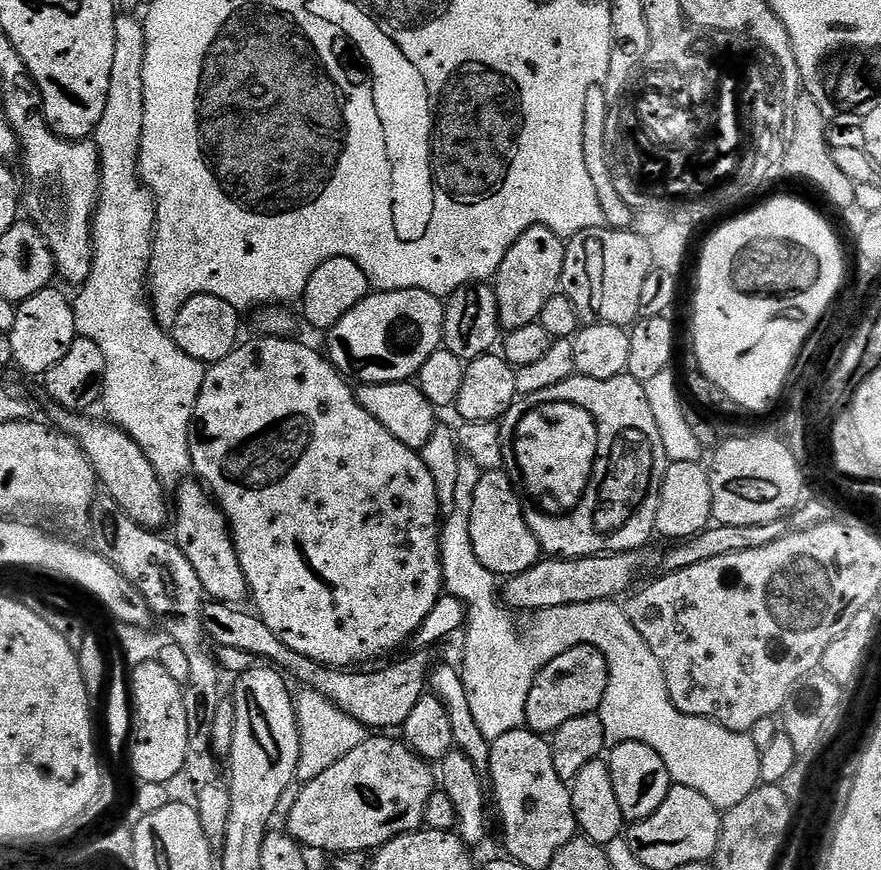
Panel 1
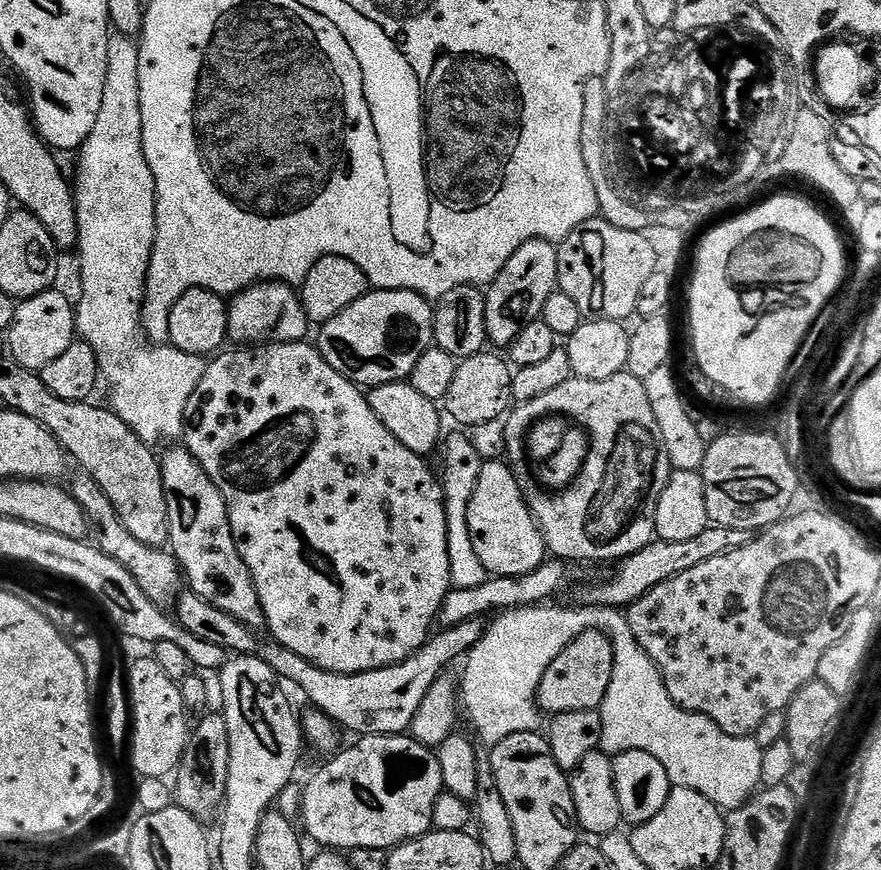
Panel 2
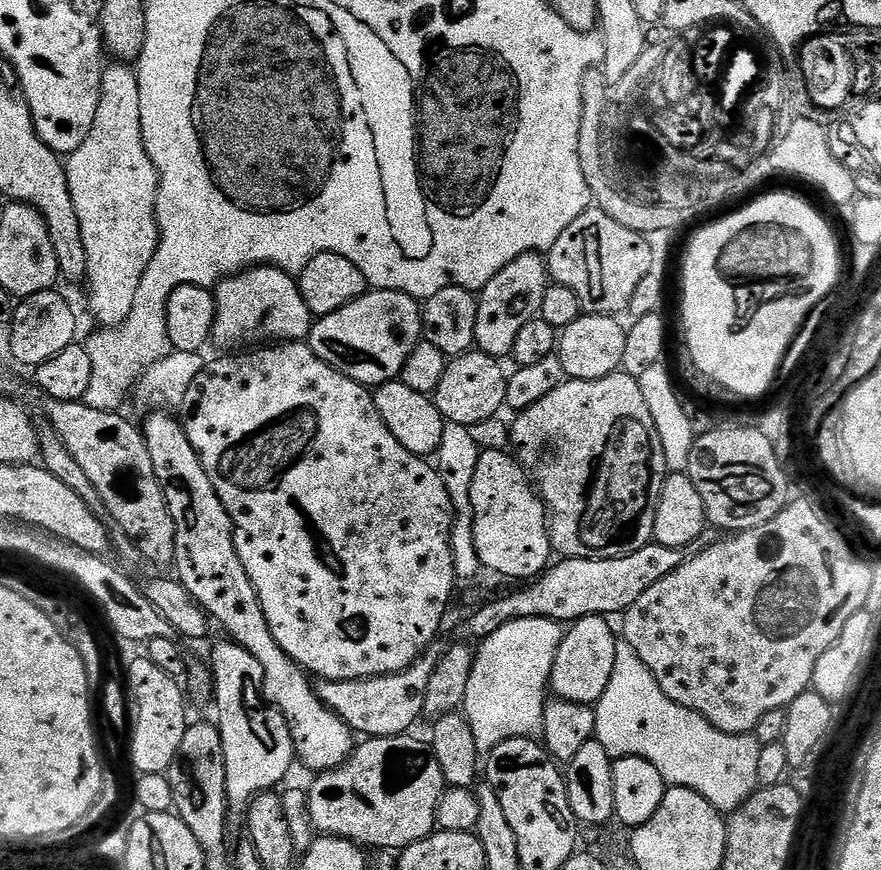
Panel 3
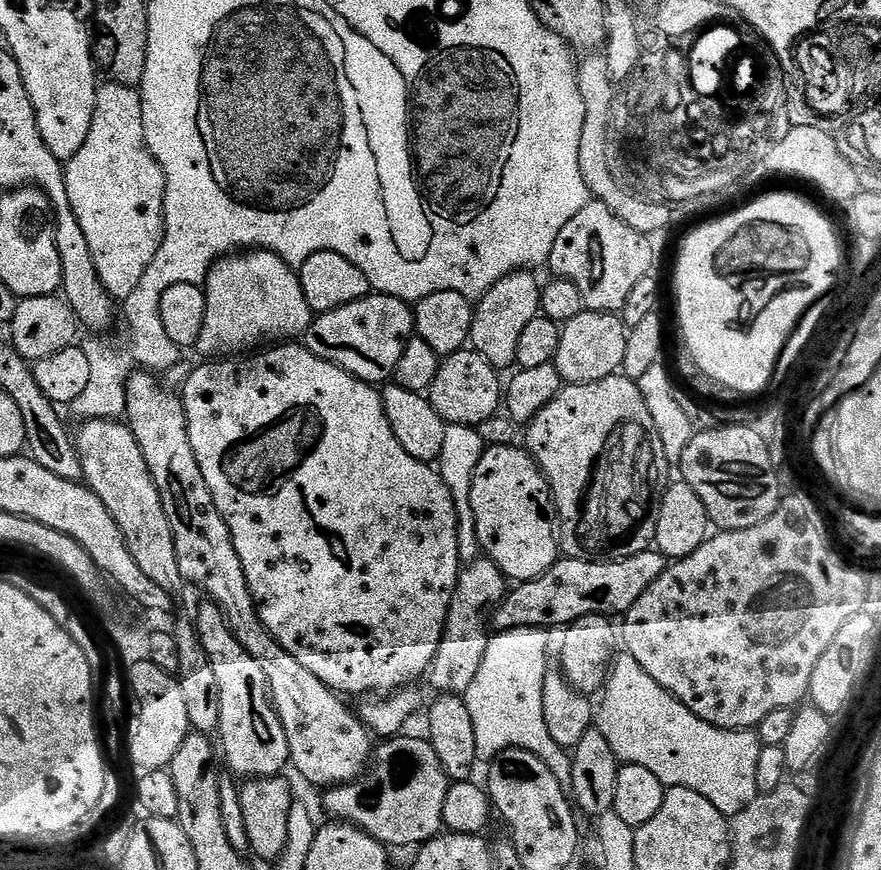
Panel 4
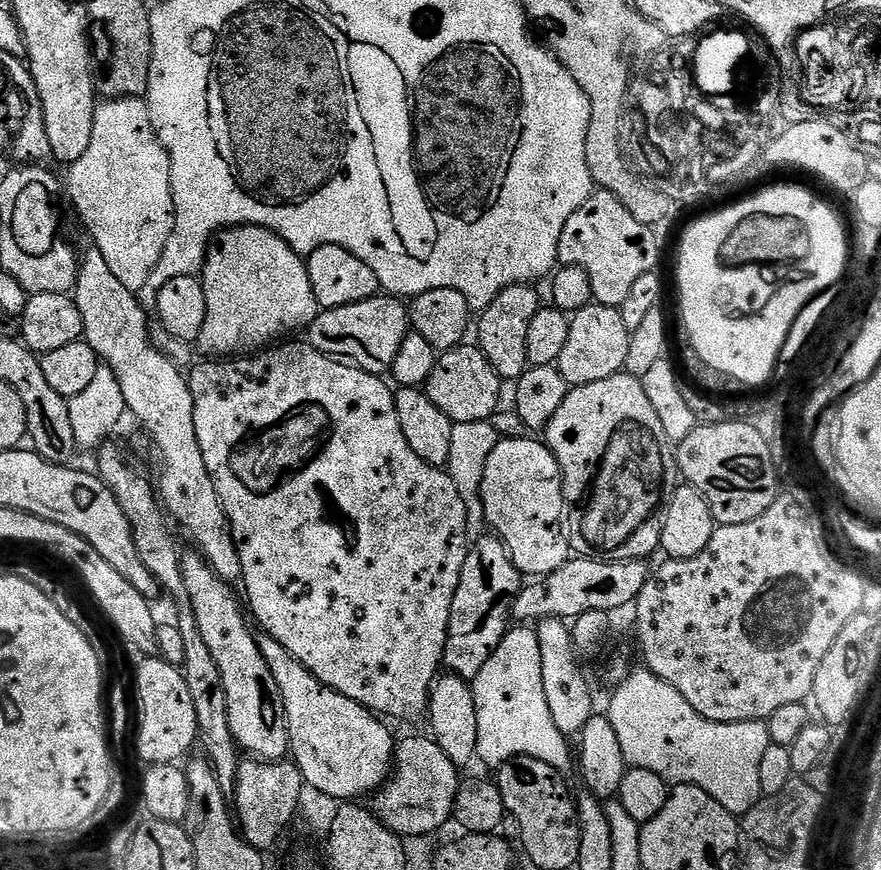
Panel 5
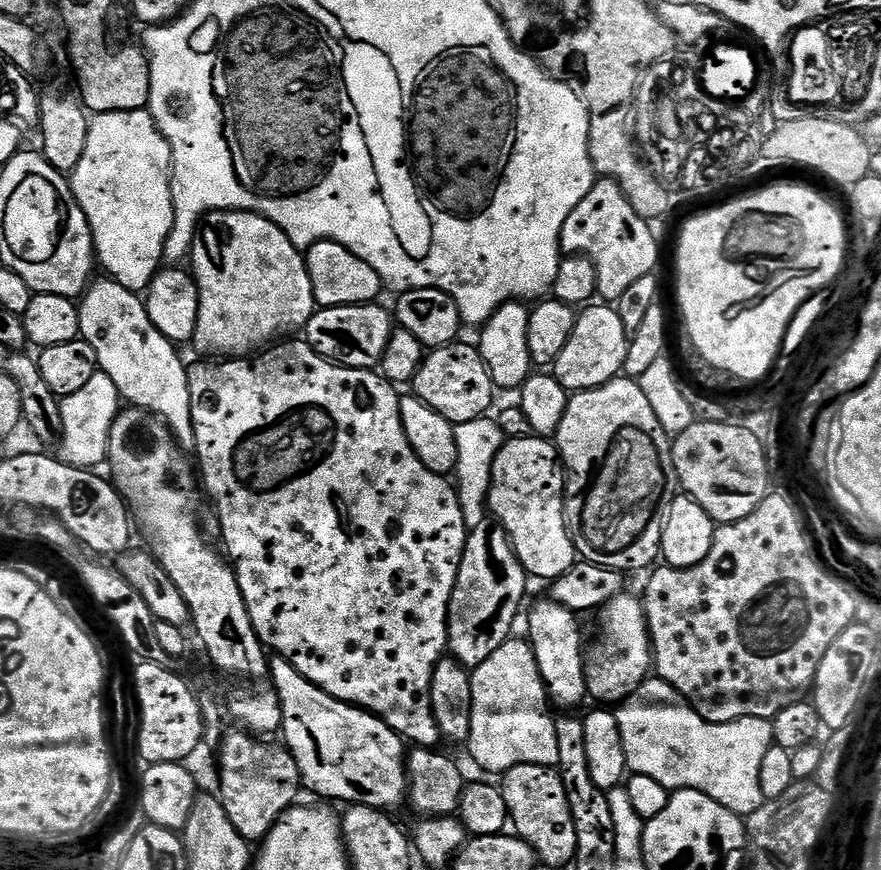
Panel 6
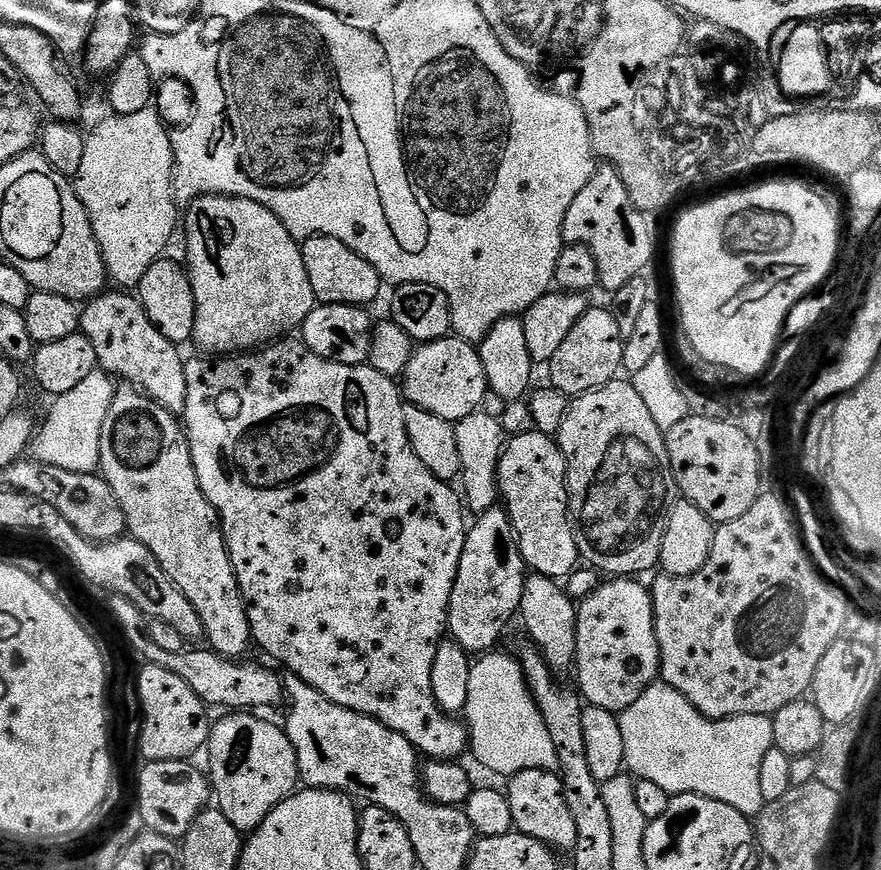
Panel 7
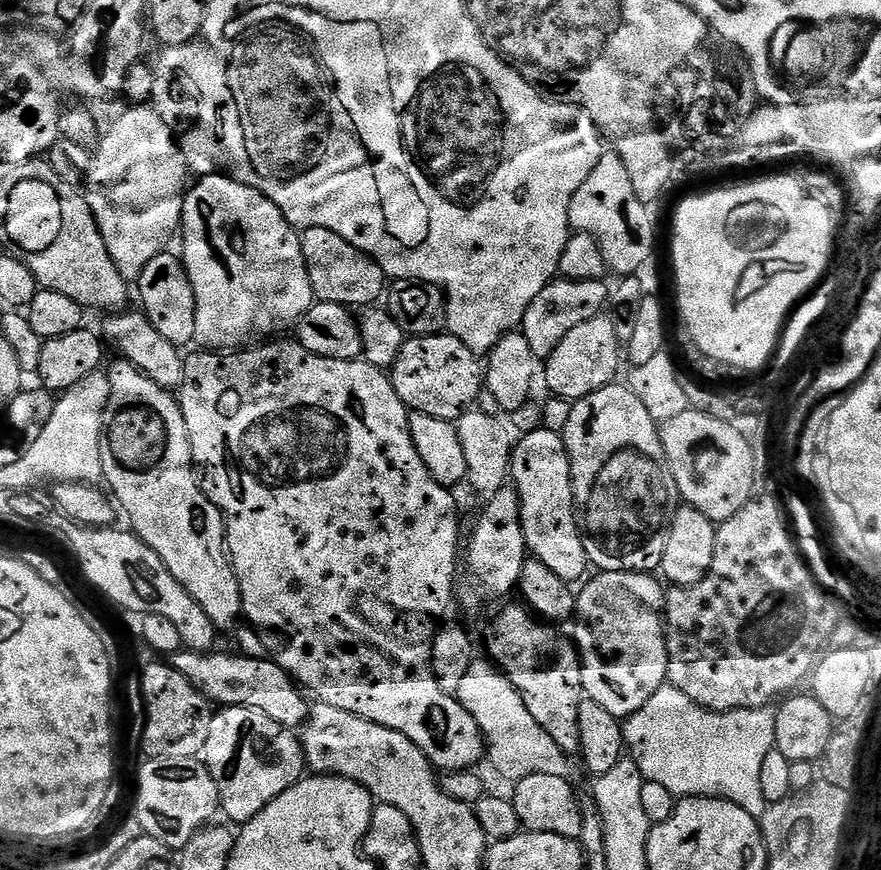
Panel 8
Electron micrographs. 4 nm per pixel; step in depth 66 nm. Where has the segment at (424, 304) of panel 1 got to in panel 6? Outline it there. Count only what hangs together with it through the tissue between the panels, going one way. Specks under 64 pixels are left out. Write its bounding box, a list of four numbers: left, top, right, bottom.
[306,302,394,369]

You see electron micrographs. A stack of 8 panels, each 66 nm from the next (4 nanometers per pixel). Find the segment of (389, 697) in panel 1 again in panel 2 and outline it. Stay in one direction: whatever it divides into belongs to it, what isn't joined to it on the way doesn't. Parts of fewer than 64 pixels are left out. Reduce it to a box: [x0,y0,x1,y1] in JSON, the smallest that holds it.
[175,590,486,737]

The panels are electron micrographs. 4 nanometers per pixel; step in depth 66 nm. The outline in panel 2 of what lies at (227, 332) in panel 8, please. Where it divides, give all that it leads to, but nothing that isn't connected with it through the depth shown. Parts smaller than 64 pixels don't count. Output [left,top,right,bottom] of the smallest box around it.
[228,282,310,346]

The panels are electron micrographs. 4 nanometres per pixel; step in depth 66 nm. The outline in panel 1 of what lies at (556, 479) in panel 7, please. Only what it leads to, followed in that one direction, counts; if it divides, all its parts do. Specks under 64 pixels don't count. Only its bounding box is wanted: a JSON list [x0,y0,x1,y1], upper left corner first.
[470,470,541,578]

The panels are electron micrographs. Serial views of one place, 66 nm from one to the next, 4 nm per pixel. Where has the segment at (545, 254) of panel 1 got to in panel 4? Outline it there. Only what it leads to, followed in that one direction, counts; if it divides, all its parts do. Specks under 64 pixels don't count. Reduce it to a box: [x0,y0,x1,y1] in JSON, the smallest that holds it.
[471,270,541,370]

